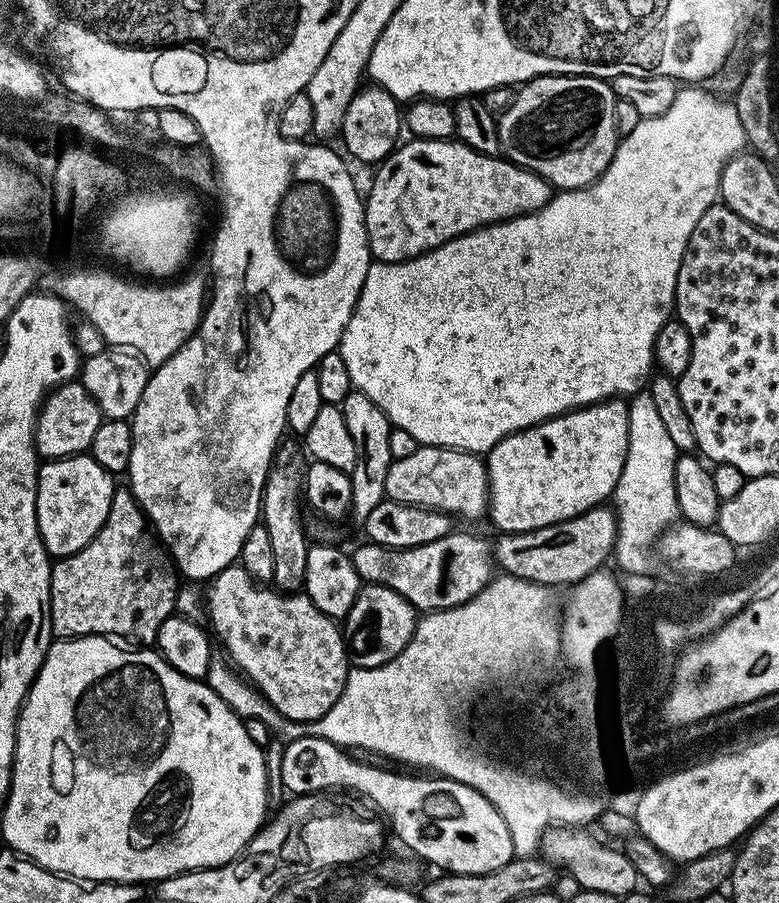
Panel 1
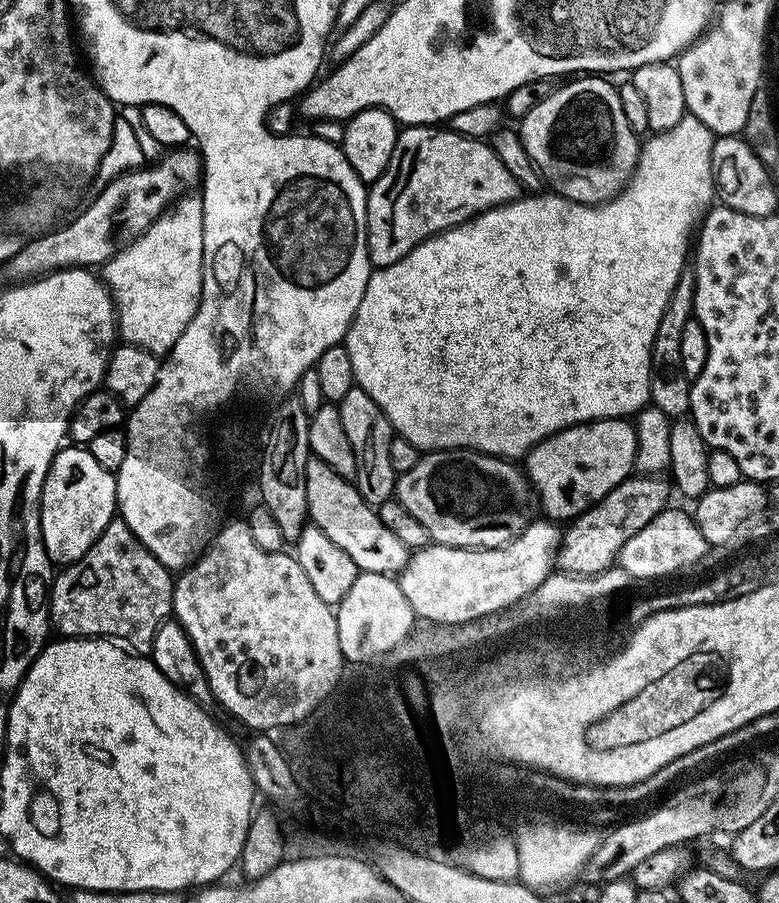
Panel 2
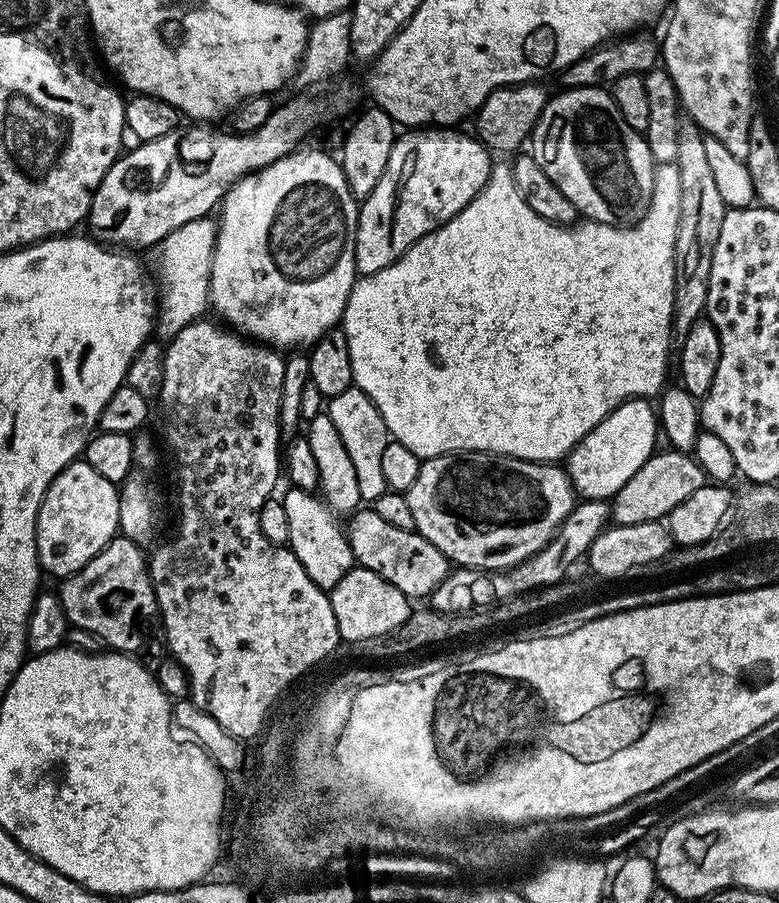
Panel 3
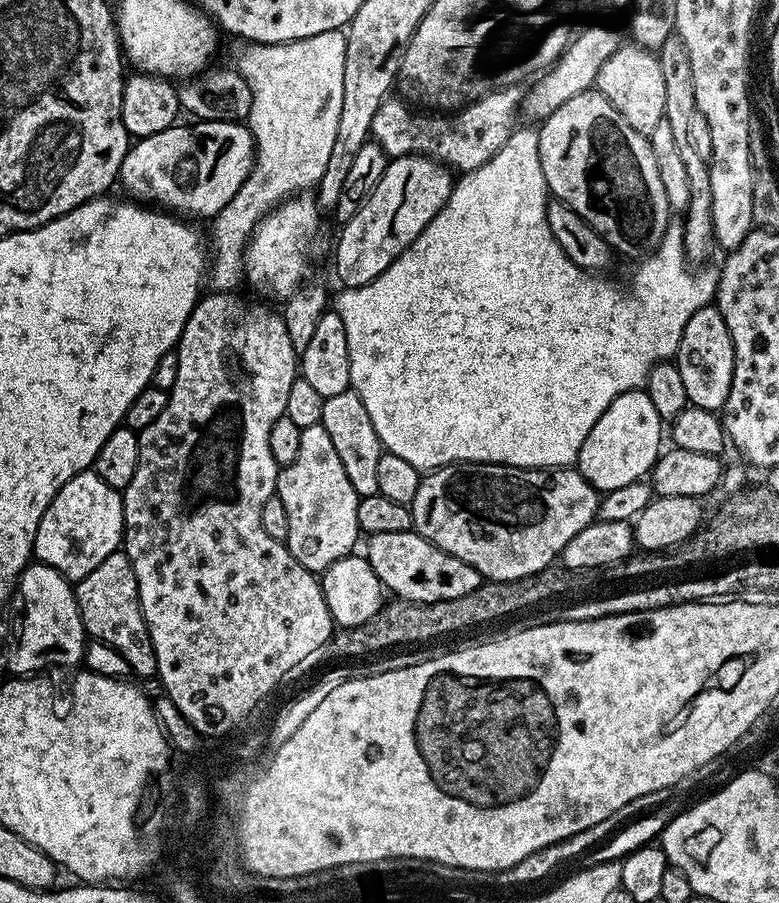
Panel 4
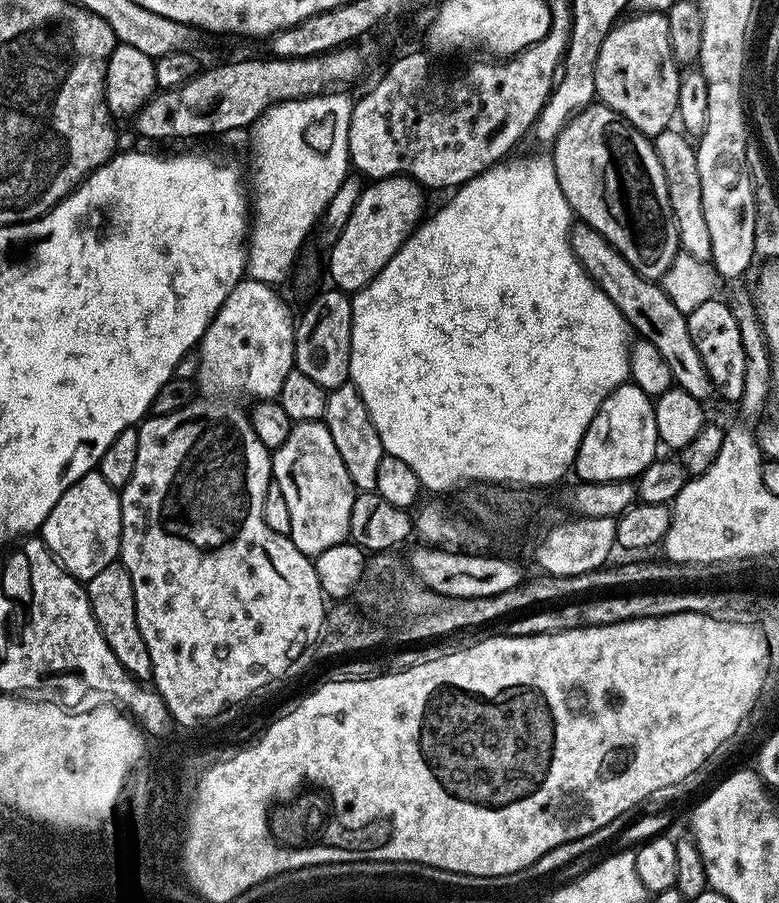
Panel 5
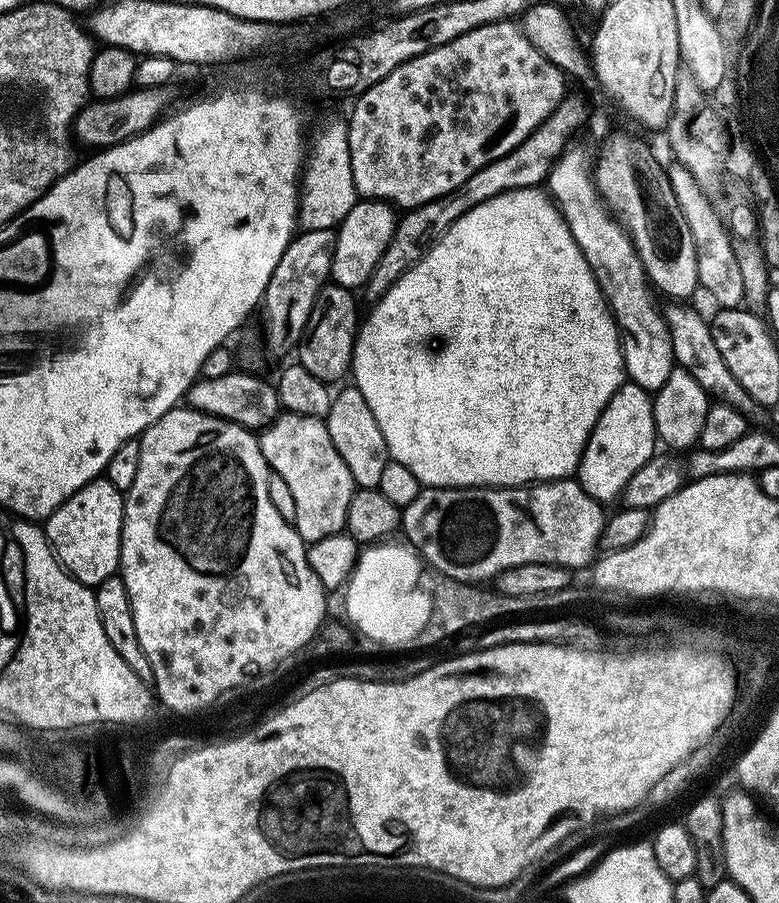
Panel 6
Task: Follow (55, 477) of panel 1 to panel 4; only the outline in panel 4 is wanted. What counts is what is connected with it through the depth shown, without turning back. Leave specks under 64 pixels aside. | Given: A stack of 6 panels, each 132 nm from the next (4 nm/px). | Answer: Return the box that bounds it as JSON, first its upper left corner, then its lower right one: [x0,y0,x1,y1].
[32,470,123,582]

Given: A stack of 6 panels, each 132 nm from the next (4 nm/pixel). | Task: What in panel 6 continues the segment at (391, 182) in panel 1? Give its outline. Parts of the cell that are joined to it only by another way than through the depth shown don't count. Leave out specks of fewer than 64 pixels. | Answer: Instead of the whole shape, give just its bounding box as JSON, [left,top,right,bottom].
[331,198,397,290]

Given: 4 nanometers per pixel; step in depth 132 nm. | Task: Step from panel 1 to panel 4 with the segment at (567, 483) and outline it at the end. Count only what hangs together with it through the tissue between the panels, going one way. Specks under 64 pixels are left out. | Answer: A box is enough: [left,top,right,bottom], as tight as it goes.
[575,391,662,494]

